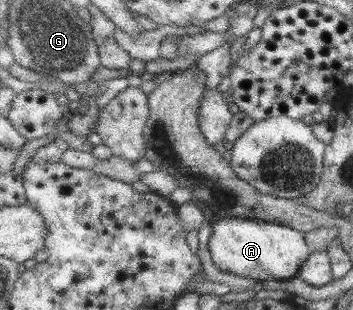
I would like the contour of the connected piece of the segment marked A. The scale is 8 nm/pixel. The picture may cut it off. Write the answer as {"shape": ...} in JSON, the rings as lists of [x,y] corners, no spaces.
{"shape":[[[225,216],[220,217],[212,225],[212,233],[208,243],[208,250],[218,270],[232,273],[238,277],[256,280],[256,283],[266,280],[288,280],[299,276],[313,250],[306,240],[304,233],[284,223],[267,220]]]}

